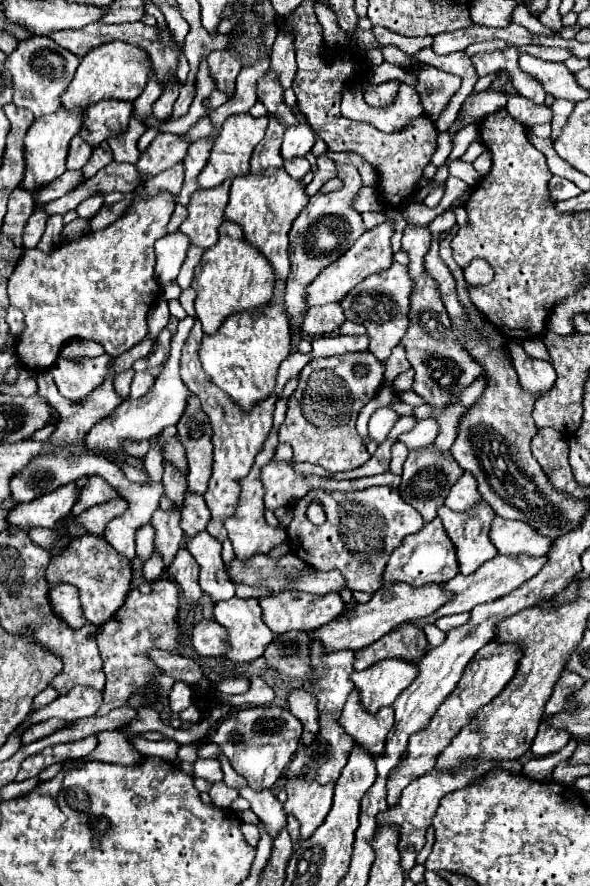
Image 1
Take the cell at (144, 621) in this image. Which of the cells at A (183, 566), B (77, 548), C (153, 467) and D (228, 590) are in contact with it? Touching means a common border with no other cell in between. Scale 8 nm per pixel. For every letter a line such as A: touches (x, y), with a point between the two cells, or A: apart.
A: touches (177, 585)
B: touches (118, 609)
C: apart
D: apart

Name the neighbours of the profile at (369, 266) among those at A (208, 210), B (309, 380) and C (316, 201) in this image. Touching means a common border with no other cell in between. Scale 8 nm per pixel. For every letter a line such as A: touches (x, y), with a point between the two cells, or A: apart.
A: apart
B: apart
C: touches (329, 264)

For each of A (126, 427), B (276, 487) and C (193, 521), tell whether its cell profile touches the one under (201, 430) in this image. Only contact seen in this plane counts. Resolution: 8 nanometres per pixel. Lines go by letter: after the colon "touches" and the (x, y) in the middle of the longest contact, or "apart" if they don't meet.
A: touches (184, 408)
B: apart
C: touches (195, 492)

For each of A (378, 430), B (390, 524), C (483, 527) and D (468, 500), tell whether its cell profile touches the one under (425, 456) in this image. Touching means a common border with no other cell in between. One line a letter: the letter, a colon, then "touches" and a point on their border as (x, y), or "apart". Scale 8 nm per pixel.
A: apart
B: touches (411, 505)
C: touches (439, 507)
D: touches (452, 486)

